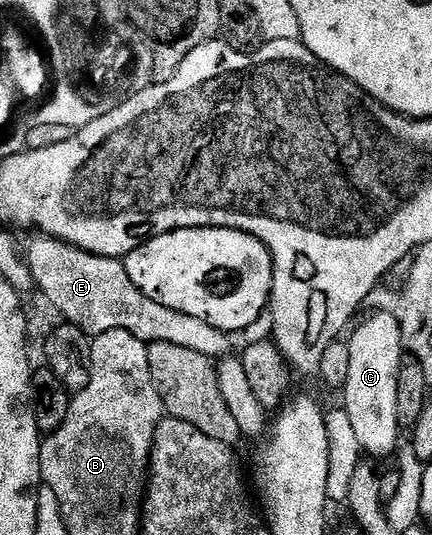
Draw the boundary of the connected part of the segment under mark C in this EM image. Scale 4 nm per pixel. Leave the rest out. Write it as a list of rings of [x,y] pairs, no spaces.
[[[376,312],[349,335],[348,378],[342,389],[342,409],[348,415],[356,440],[365,455],[382,456],[394,446],[386,428],[396,406],[396,384],[404,362],[404,347],[399,324],[391,314]]]

